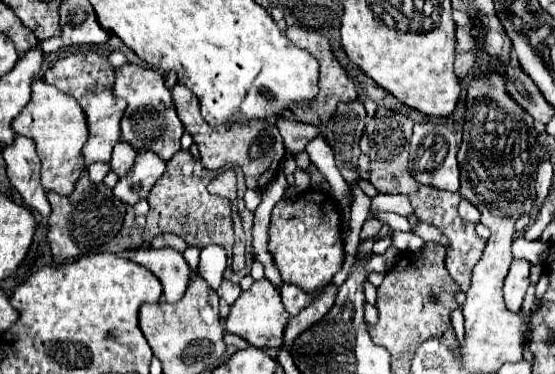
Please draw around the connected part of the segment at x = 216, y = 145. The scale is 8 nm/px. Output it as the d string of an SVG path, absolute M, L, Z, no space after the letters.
M175 84L171 88L173 94L173 104L177 108L177 114L185 126L185 130L193 136L199 152L201 152L201 164L209 170L217 170L225 164L237 164L241 166L247 188L251 190L261 190L265 184L269 184L277 174L279 174L279 164L285 158L285 146L281 140L281 134L277 132L277 126L273 122L267 124L267 120L253 120L247 124L237 124L237 128L225 128L225 130L215 130L205 120L201 120L199 114L199 100L193 96L189 88L183 84Z

